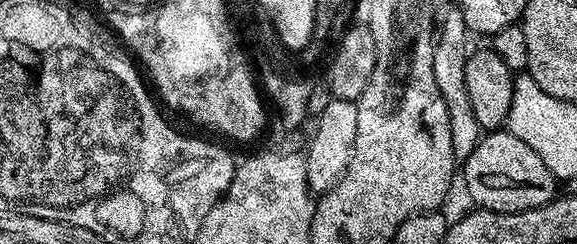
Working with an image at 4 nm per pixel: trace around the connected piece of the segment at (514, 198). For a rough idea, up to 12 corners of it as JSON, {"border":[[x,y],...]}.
{"border":[[509,130],[487,131],[464,161],[477,207],[519,212],[559,181]]}

